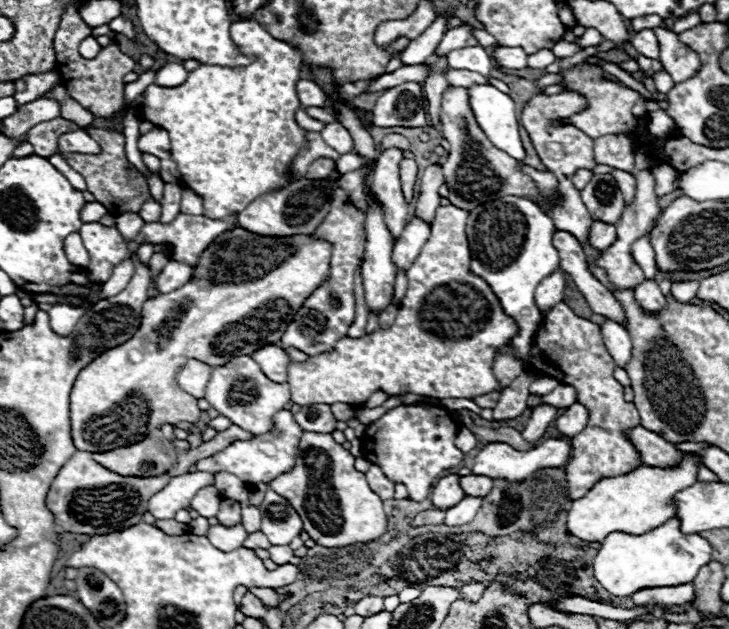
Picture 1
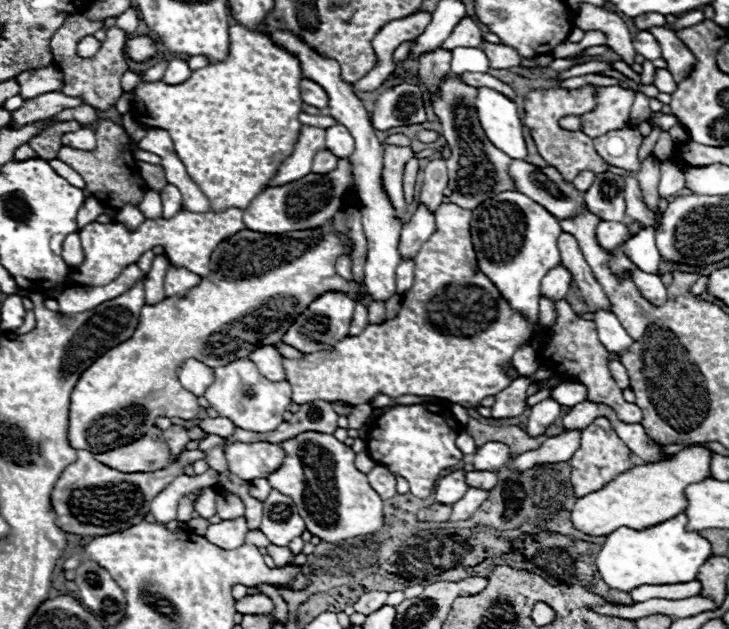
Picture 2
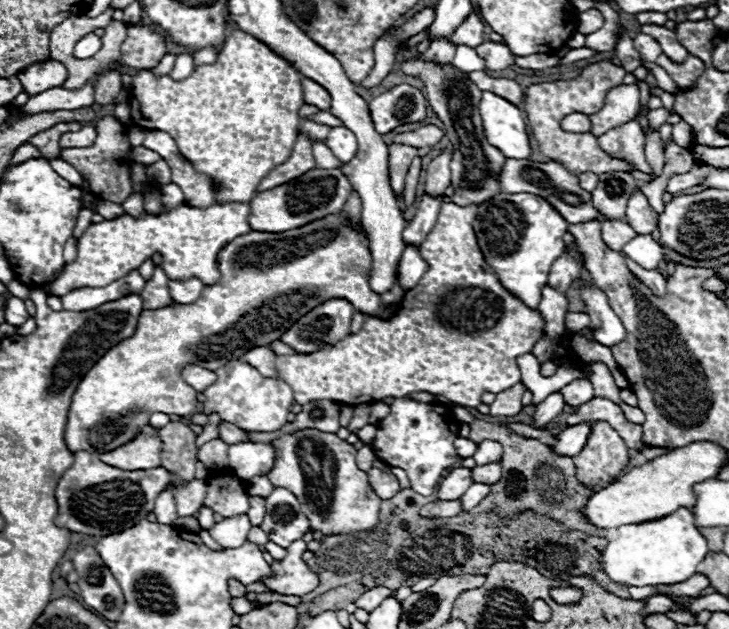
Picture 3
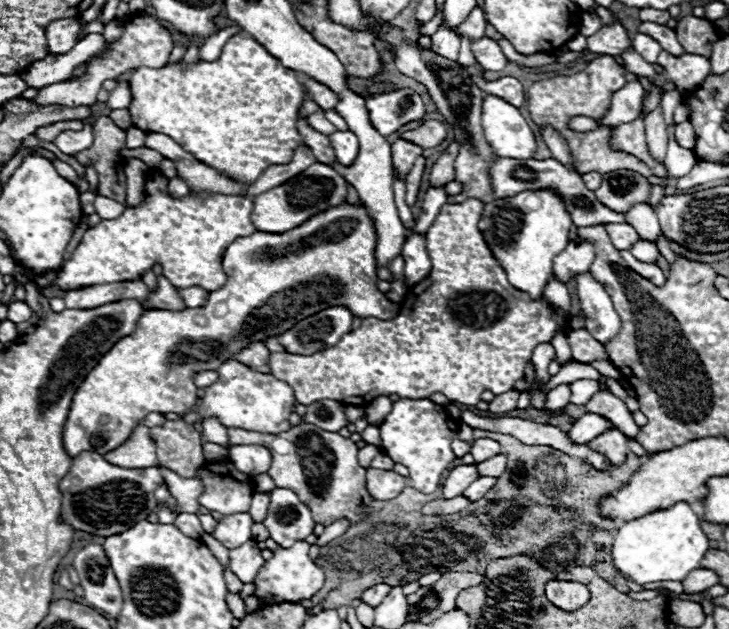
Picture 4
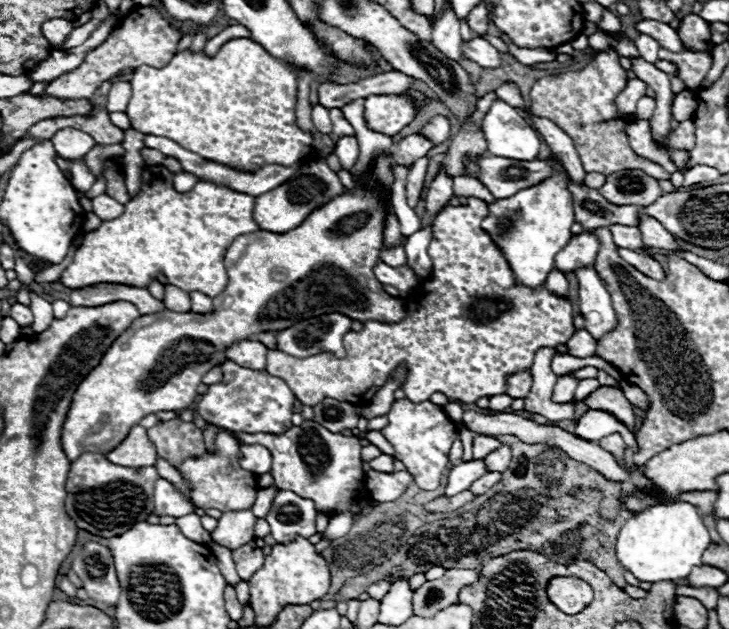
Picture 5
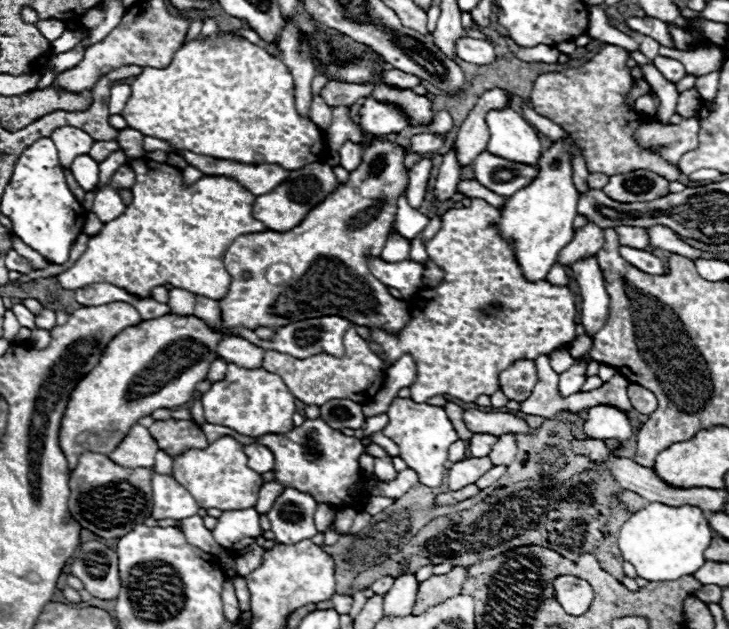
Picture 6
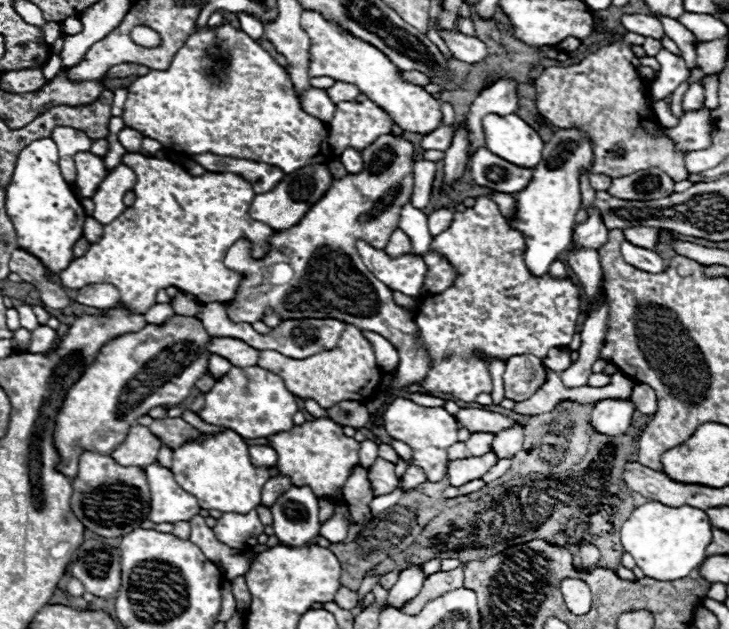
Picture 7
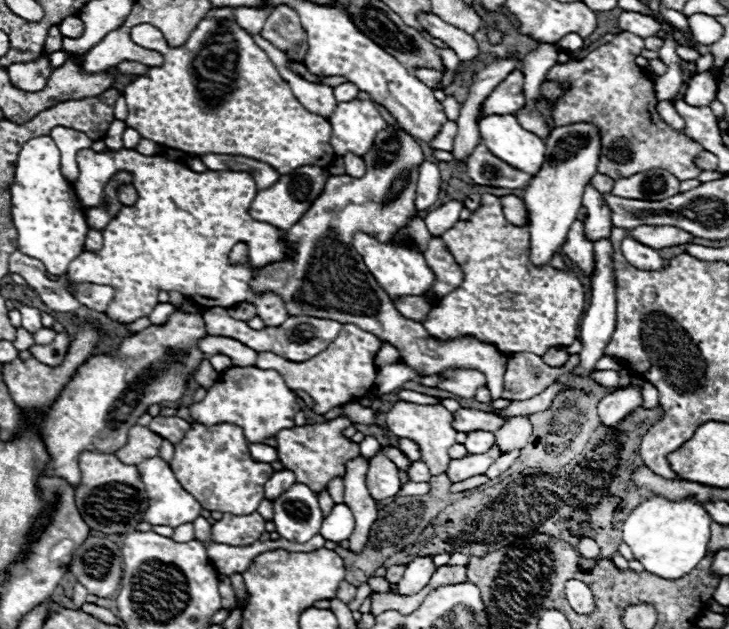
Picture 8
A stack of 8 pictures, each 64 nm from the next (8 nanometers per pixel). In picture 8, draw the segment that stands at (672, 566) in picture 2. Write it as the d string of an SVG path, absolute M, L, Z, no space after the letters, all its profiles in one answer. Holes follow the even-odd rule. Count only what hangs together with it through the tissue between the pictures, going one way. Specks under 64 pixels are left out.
M652 496L638 504L624 520L622 542L630 546L634 558L644 566L646 572L666 580L676 580L692 572L706 556L706 546L710 542L710 524L710 514L694 500L686 498L680 502L668 502L660 496Z

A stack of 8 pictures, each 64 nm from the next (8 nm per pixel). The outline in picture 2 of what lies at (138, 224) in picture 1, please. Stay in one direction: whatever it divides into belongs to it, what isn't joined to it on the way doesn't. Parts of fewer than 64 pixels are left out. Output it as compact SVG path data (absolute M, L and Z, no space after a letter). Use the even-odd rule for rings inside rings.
M126 206L126 208L122 208L122 210L116 214L114 220L116 220L116 222L122 222L126 228L134 230L134 228L138 228L138 224L144 222L144 216L142 216L142 212L140 212L136 206Z

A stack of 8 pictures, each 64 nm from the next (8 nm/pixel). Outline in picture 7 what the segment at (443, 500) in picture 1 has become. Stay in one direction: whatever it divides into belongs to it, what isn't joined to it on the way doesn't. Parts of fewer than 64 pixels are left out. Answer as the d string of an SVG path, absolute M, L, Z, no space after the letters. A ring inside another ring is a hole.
M488 452L486 456L478 458L464 458L464 460L452 460L448 466L448 478L452 486L462 486L470 480L476 480L484 476L492 466L496 464L494 452Z

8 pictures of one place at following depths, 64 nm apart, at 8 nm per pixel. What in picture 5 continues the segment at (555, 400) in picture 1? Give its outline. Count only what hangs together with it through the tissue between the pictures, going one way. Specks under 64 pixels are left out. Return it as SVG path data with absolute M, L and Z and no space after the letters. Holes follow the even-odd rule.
M580 380L578 382L578 388L576 388L576 394L574 394L574 400L584 400L586 396L590 396L590 392L594 392L598 388L598 380Z

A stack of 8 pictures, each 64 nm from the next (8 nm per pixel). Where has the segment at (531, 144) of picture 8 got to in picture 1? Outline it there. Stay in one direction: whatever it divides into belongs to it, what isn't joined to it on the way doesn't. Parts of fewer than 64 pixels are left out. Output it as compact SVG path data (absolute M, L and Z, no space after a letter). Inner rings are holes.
M474 84L468 88L468 100L488 140L516 160L524 160L526 152L518 134L518 116L512 98L492 84Z

